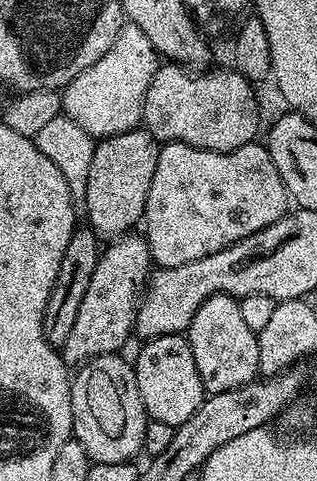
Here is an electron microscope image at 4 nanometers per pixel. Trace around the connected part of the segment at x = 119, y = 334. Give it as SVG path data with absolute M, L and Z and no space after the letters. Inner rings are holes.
M142 233L122 234L110 243L111 246L102 251L97 260L97 268L93 268L93 280L89 280L89 289L81 300L81 309L77 312L77 321L69 332L69 340L61 348L64 362L68 367L78 368L91 358L102 354L113 354L122 351L122 346L133 338L135 317L139 311L140 301L146 291L148 281L153 273L153 261L146 237Z

